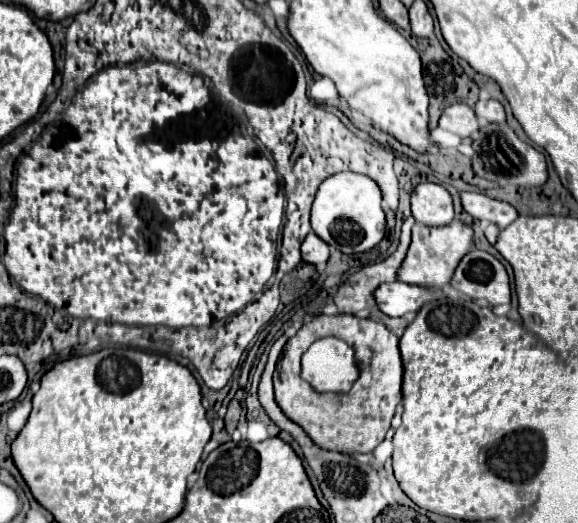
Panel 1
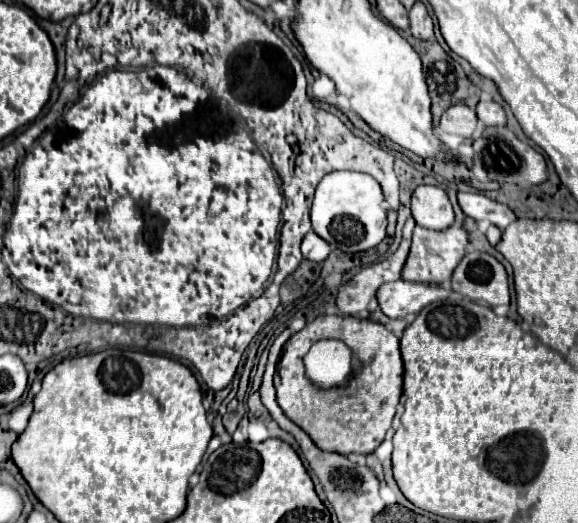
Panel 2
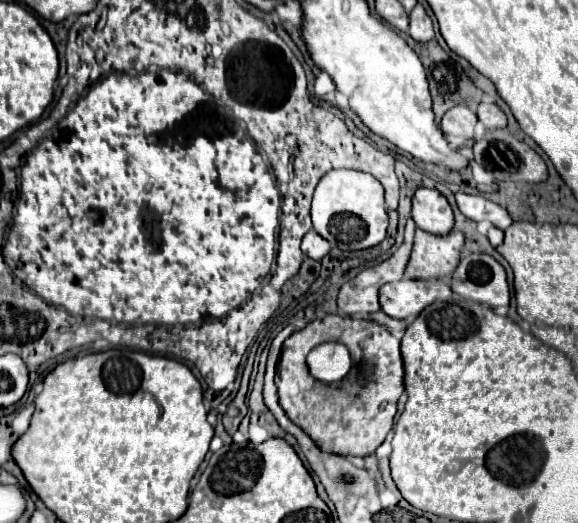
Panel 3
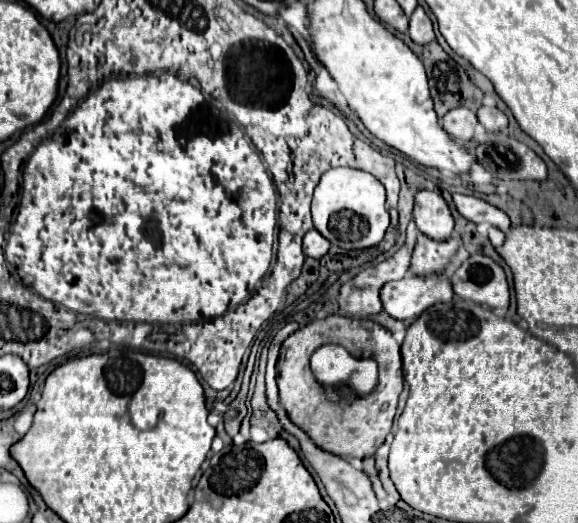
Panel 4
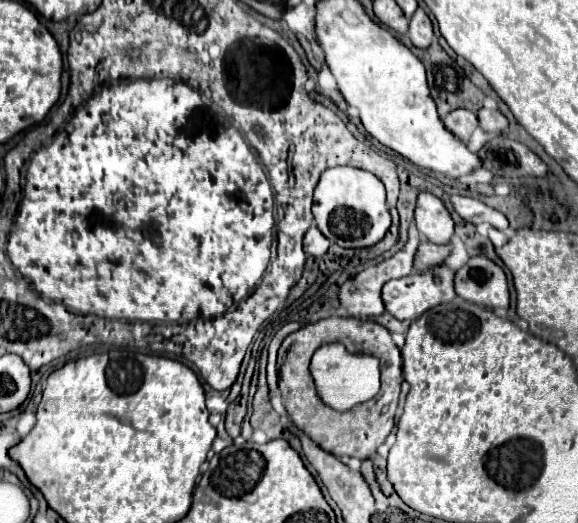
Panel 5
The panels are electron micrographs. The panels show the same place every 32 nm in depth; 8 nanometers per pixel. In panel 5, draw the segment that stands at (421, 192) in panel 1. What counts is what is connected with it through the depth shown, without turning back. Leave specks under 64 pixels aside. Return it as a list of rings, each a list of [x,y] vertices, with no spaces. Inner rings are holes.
[[[422,192],[418,196],[416,228],[422,234],[422,238],[432,244],[448,244],[454,234],[454,222],[448,210],[436,196],[428,192]]]

